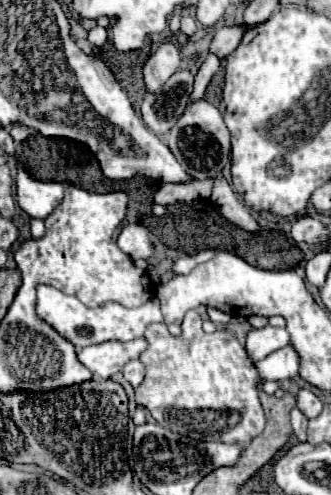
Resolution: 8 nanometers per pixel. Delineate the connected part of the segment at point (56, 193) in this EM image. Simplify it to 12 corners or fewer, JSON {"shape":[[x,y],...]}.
{"shape":[[19,165],[17,203],[47,219],[63,201],[63,183],[41,183]]}

